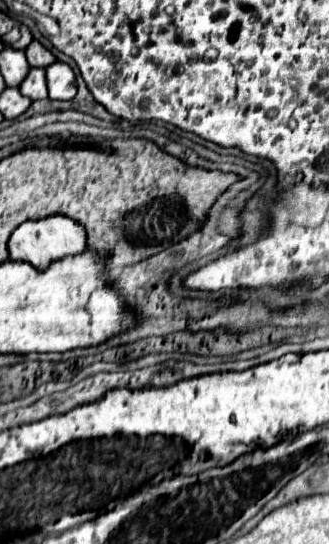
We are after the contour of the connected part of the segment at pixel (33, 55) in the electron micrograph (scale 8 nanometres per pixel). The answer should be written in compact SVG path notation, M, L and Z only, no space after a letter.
M38 40L30 42L30 46L26 48L26 56L30 66L38 66L38 68L46 68L48 64L56 62L56 56L48 48L44 48Z

